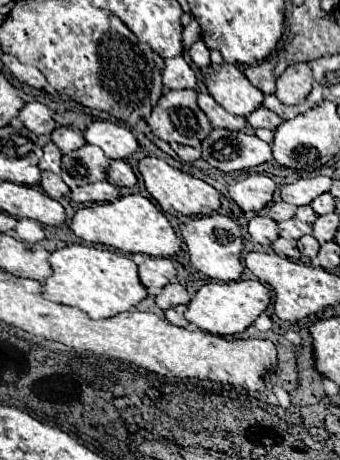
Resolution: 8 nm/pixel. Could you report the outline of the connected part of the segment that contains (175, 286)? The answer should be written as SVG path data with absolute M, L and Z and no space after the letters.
M170 283L156 297L156 305L166 311L166 309L176 307L176 305L188 305L190 299L192 299L192 295L186 291L186 287L182 287L180 283Z

